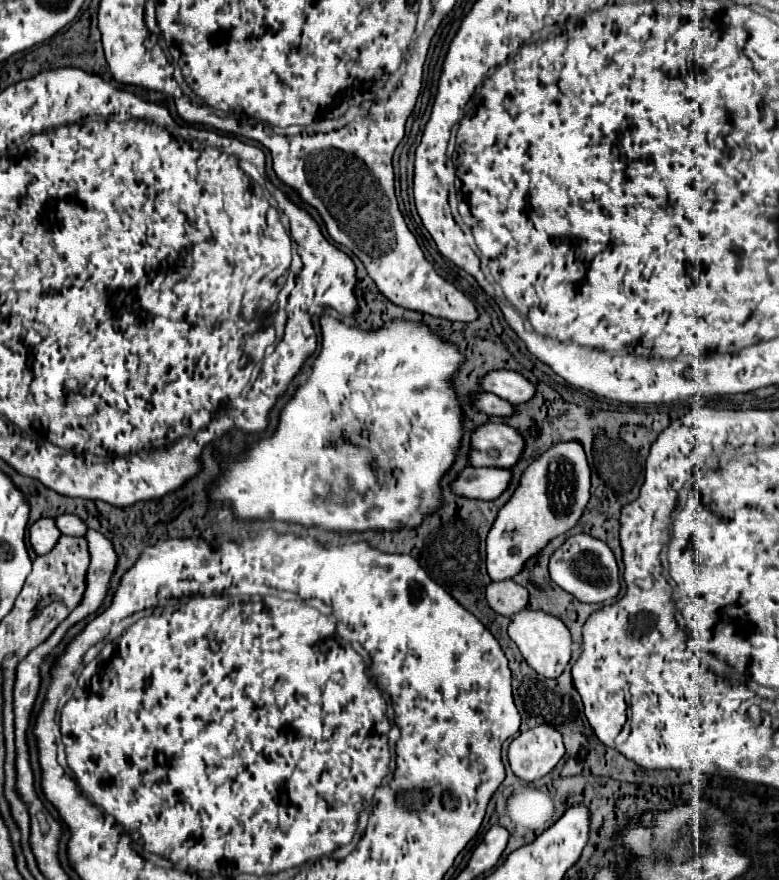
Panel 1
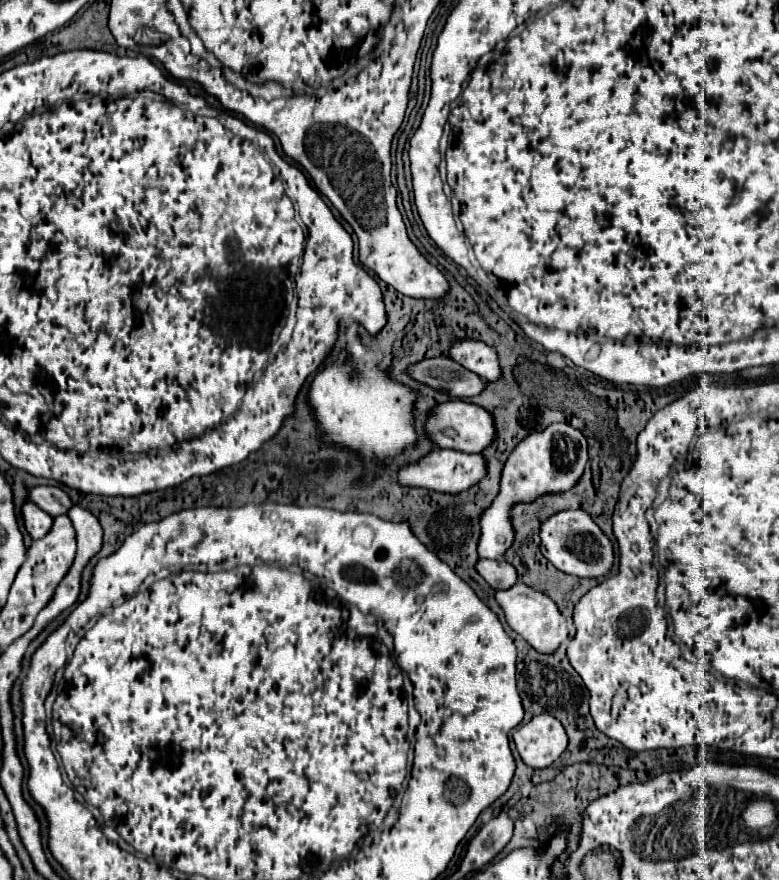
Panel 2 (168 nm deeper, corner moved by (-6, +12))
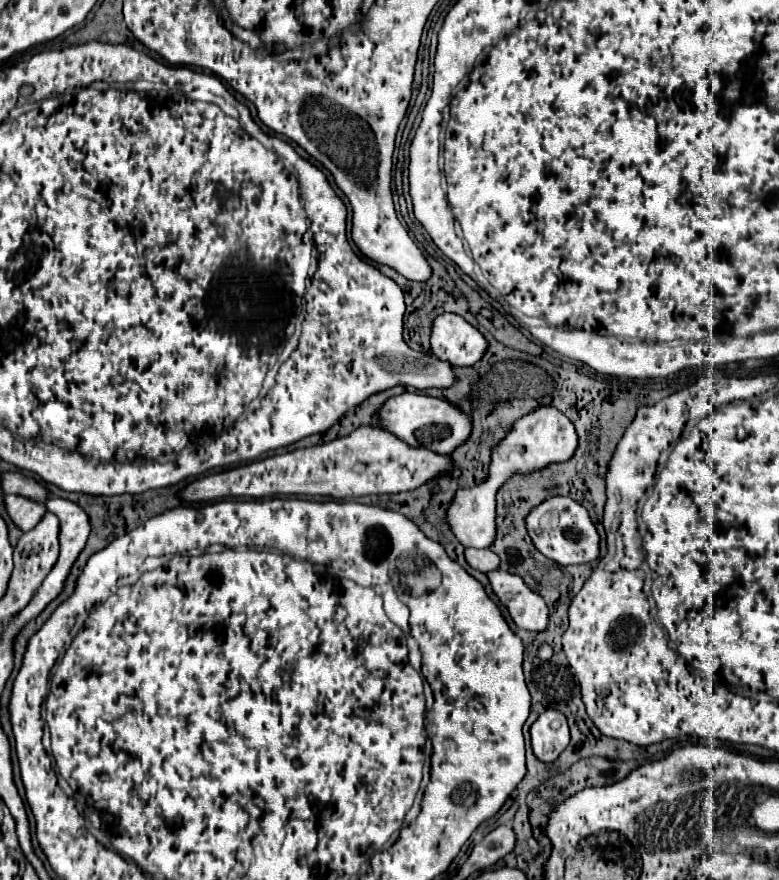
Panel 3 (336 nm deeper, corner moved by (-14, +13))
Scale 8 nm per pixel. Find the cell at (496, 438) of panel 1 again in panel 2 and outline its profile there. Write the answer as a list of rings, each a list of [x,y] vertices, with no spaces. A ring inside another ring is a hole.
[[[448,400],[442,404],[436,404],[426,422],[424,422],[424,434],[438,446],[438,448],[450,448],[458,452],[482,452],[492,440],[494,440],[494,422],[490,412],[484,408],[464,402],[464,400]]]

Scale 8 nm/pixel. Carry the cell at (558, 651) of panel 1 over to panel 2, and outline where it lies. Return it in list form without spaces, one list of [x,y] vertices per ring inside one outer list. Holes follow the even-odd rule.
[[[516,582],[512,588],[508,590],[496,590],[496,602],[500,604],[500,608],[506,614],[506,622],[508,626],[520,634],[532,648],[536,648],[542,654],[550,654],[554,652],[562,642],[568,640],[568,624],[566,618],[560,614],[558,606],[542,592],[528,588],[522,582]]]

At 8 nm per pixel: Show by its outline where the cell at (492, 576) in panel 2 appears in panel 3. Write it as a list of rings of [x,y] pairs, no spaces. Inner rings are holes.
[[[466,549],[466,561],[484,573],[500,569],[500,557],[490,549]]]

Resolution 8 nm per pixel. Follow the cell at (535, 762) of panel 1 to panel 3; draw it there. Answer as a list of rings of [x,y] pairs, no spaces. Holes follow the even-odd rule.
[[[544,711],[530,727],[532,751],[542,763],[552,763],[570,743],[566,717],[560,711]]]

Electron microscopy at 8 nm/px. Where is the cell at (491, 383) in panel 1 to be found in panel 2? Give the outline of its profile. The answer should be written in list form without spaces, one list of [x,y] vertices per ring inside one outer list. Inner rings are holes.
[[[472,338],[454,340],[448,350],[448,356],[484,380],[500,378],[500,364],[496,350],[480,340],[472,340]]]

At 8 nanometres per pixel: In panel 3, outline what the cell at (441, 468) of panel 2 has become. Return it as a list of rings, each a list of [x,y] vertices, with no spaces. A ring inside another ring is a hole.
[[[358,427],[348,437],[340,437],[324,445],[296,449],[292,453],[268,457],[264,461],[254,461],[244,467],[196,479],[186,489],[182,489],[182,499],[186,501],[212,501],[228,497],[262,499],[276,493],[330,495],[334,499],[346,499],[362,495],[404,493],[418,489],[420,485],[432,479],[440,477],[458,479],[460,475],[462,469],[448,455],[434,453],[426,447],[410,447],[406,441],[382,429]]]

